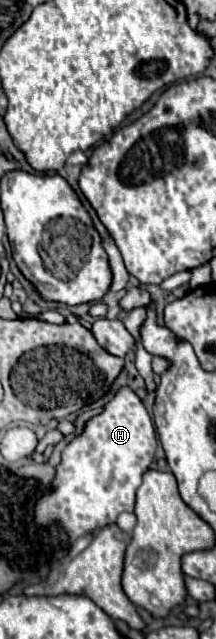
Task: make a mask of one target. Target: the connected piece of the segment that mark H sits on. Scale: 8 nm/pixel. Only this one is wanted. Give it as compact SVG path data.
M129 387L121 389L113 401L107 403L105 411L93 417L85 431L65 447L61 463L57 465L53 491L35 505L37 525L61 523L71 541L75 541L87 531L115 523L119 513L133 511L135 491L155 459L155 449L157 437L147 409Z

